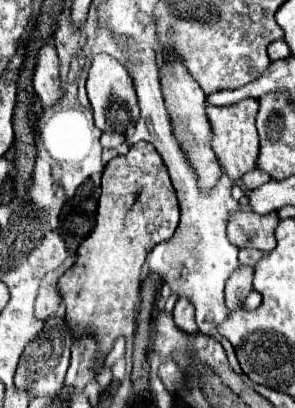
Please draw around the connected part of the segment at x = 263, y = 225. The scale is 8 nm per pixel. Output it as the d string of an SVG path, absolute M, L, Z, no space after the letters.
M236 213L228 221L228 237L236 247L254 247L264 253L276 247L274 231L278 227L278 213L256 215L256 213Z

